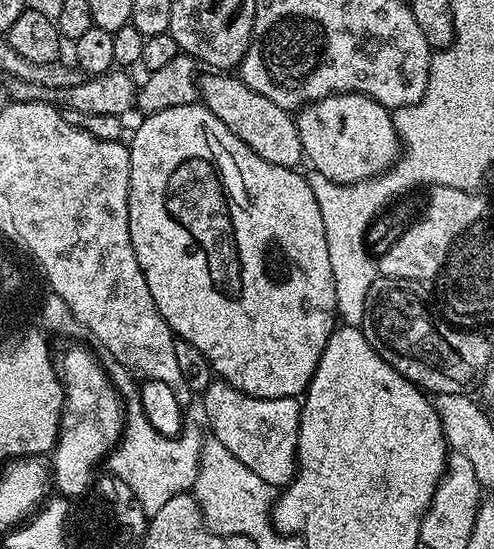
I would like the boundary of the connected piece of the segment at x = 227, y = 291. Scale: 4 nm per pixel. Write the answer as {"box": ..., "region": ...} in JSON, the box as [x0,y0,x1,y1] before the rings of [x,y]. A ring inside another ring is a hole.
{"box":[128,103,338,400],"region":[[[203,103],[190,106],[174,106],[174,110],[162,110],[153,116],[144,116],[136,124],[134,144],[128,148],[130,154],[130,186],[128,187],[128,225],[130,242],[143,270],[146,286],[150,286],[150,298],[172,327],[179,339],[198,346],[212,364],[213,373],[247,396],[259,400],[266,398],[299,397],[307,393],[308,383],[316,372],[318,362],[324,353],[326,342],[338,324],[336,295],[334,294],[334,270],[330,270],[330,250],[326,250],[326,230],[322,226],[322,210],[314,202],[314,190],[310,190],[307,179],[299,176],[296,168],[274,166],[266,158],[258,158],[242,138],[222,126],[218,118]]]}

